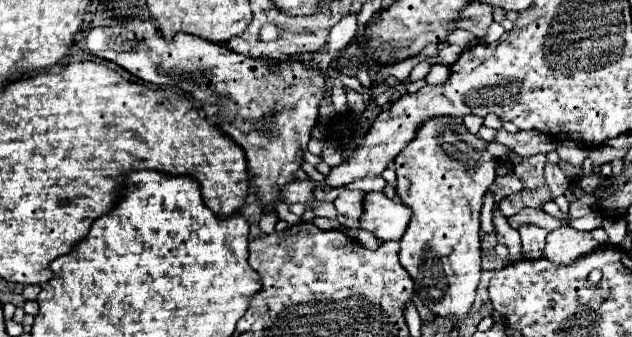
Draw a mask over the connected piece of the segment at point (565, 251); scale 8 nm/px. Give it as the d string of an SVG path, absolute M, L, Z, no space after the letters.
M561 226L547 234L547 244L543 248L543 256L557 264L569 264L599 246L605 246L605 244L595 242L589 232L575 230L571 226Z

